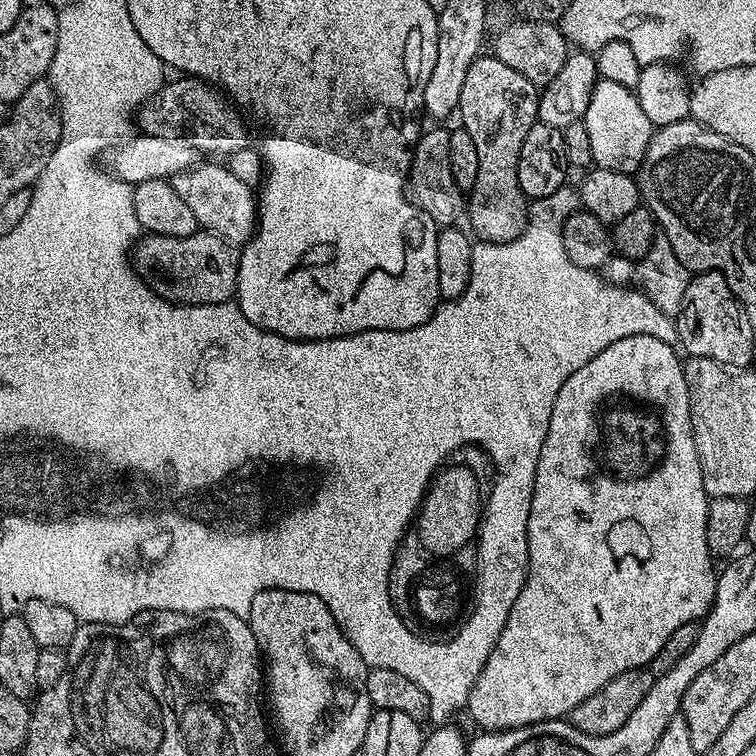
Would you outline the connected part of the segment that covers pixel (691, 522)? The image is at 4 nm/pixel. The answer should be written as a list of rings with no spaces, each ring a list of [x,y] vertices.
[[[634,334],[630,338],[622,338],[622,342],[614,342],[614,346],[606,346],[606,350],[602,350],[602,354],[598,354],[598,358],[590,358],[590,362],[586,362],[586,366],[582,366],[582,370],[570,374],[570,378],[566,378],[566,386],[562,386],[562,390],[558,390],[558,398],[554,398],[554,410],[550,414],[550,426],[546,430],[546,438],[542,442],[542,454],[538,454],[538,470],[534,474],[534,490],[532,491],[530,518],[528,519],[528,577],[522,586],[522,594],[518,594],[518,598],[514,601],[514,610],[510,610],[510,618],[506,618],[506,626],[502,626],[502,634],[498,634],[498,642],[494,646],[494,650],[486,658],[486,666],[482,666],[482,670],[468,695],[466,712],[472,715],[474,723],[481,724],[479,726],[481,729],[505,732],[508,728],[521,728],[527,724],[537,724],[543,720],[559,720],[567,717],[574,710],[574,706],[578,706],[578,702],[590,698],[590,694],[598,694],[598,690],[602,690],[606,686],[606,682],[618,678],[618,674],[622,674],[626,670],[634,670],[639,664],[651,665],[654,654],[658,654],[658,650],[662,650],[666,638],[670,638],[670,634],[674,634],[674,630],[678,630],[678,626],[686,626],[689,622],[703,621],[705,615],[712,609],[712,603],[716,596],[714,593],[714,568],[712,572],[714,557],[706,542],[706,518],[708,517],[710,497],[702,482],[702,466],[698,458],[696,443],[692,437],[694,393],[688,389],[684,368],[680,365],[675,351],[677,352],[677,349],[673,345],[662,342],[659,338],[650,338],[650,334]]]

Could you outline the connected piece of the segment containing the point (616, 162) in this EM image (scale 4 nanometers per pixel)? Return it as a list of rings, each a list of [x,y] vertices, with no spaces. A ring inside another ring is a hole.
[[[597,79],[583,122],[586,138],[590,138],[590,154],[595,167],[629,174],[639,172],[652,141],[654,125],[650,118],[646,118],[633,89],[618,85],[617,82]]]

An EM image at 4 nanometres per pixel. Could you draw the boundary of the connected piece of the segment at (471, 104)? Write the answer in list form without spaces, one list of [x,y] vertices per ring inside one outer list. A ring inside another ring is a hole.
[[[478,55],[466,73],[458,117],[460,116],[459,123],[468,131],[470,138],[474,138],[474,146],[478,149],[478,178],[474,178],[474,186],[466,200],[466,220],[472,223],[471,231],[477,241],[489,244],[510,242],[518,238],[518,234],[522,234],[528,225],[530,201],[518,186],[518,154],[522,154],[522,142],[526,142],[526,134],[530,134],[532,125],[537,123],[539,101],[537,85],[522,78],[514,66],[506,66],[506,62],[497,56]]]

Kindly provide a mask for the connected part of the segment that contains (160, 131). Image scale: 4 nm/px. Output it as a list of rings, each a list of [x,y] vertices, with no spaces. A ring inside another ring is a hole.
[[[181,75],[176,79],[180,80],[169,79],[140,105],[138,128],[143,135],[154,138],[182,138],[201,154],[227,154],[249,147],[248,128],[243,120],[245,117],[238,111],[237,105],[213,85],[205,84],[194,76]]]

